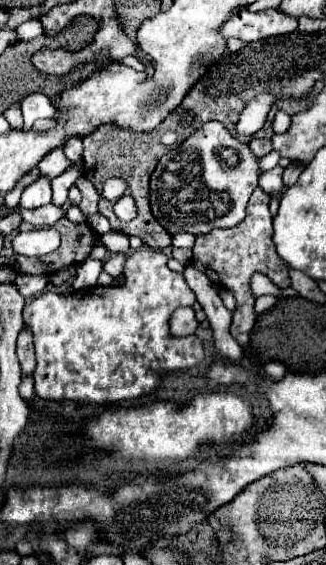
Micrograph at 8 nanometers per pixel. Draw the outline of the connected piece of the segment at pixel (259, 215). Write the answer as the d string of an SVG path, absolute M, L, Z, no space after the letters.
M256 187L254 195L248 201L248 215L244 217L242 223L238 223L236 227L230 227L230 229L214 229L208 235L198 235L196 243L194 243L194 259L204 265L208 279L212 283L222 285L228 291L232 291L232 295L236 299L236 311L232 315L230 333L234 335L234 339L242 347L248 345L250 331L252 331L254 319L256 319L256 313L252 311L254 309L254 297L252 297L250 287L248 287L252 273L260 271L260 273L268 275L272 279L272 283L278 285L280 289L290 287L288 267L282 263L282 259L278 259L278 253L274 251L272 215L268 211L268 203L270 203L270 195L264 193L260 187Z

